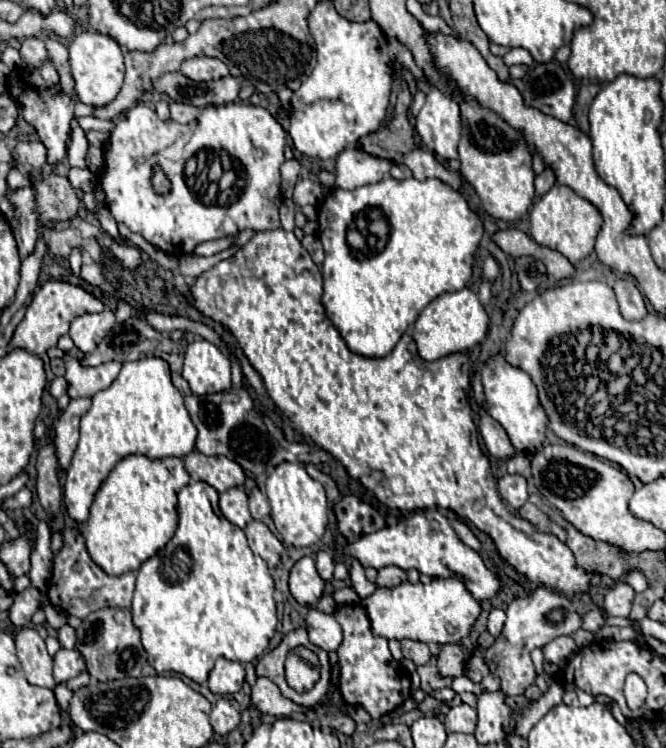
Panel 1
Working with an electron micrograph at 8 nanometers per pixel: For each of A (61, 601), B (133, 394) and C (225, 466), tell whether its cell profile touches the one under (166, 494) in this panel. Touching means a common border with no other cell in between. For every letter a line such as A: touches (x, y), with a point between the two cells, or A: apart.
A: touches (95, 562)
B: touches (115, 466)
C: touches (185, 470)

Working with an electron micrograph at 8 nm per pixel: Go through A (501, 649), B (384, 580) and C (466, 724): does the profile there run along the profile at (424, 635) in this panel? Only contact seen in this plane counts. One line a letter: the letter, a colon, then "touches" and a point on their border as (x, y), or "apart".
A: apart
B: touches (391, 587)
C: apart

